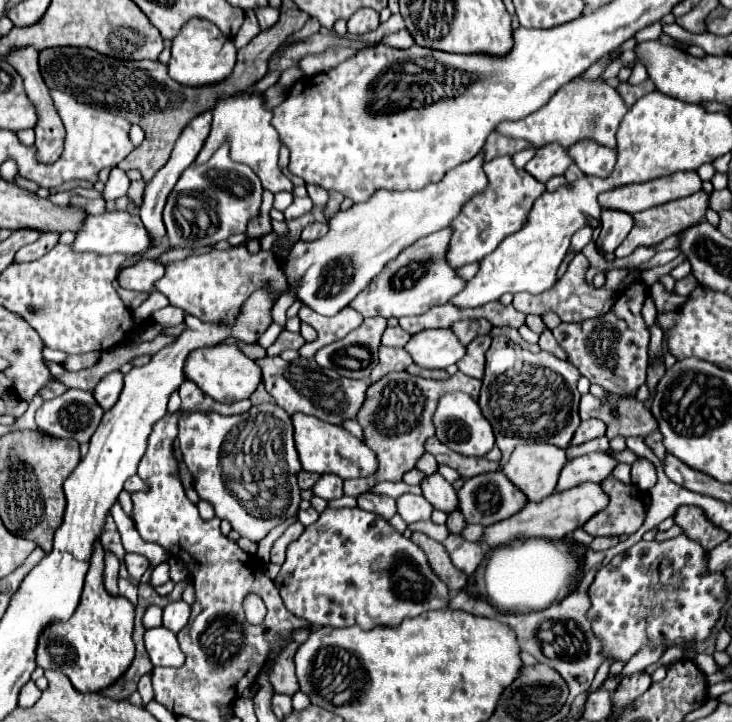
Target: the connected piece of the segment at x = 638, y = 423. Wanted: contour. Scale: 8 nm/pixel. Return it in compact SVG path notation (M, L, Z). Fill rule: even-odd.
M593 394L581 396L579 406L581 420L587 418L599 418L607 424L607 436L609 440L617 434L629 438L629 436L647 436L653 430L657 430L657 422L651 416L649 408L631 398L631 400L619 400L619 396L607 396L607 402L601 402Z

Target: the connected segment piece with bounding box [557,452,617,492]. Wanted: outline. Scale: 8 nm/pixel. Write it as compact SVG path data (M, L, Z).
M593 452L593 454L573 458L563 466L563 470L559 474L557 492L573 488L579 482L587 482L587 480L603 482L615 466L617 466L617 462L605 452Z

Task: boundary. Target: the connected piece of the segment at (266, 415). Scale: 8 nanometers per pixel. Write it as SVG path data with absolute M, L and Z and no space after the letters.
M259 404L239 416L221 416L217 412L185 412L179 420L179 450L183 462L193 474L195 490L203 500L209 500L217 518L231 522L233 530L251 542L259 542L269 530L299 510L297 474L301 462L293 444L291 416L277 404Z

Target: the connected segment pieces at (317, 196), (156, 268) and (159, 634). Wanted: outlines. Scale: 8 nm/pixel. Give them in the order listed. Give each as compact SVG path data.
M307 186L307 192L309 192L309 198L313 200L315 206L325 206L327 200L329 200L329 192L325 188L319 188L319 186Z
M141 260L135 266L127 266L119 274L119 286L135 292L153 292L155 282L165 276L165 266L155 260Z
M157 626L145 630L145 646L153 666L181 666L185 662L185 654L181 652L177 638L171 630Z

